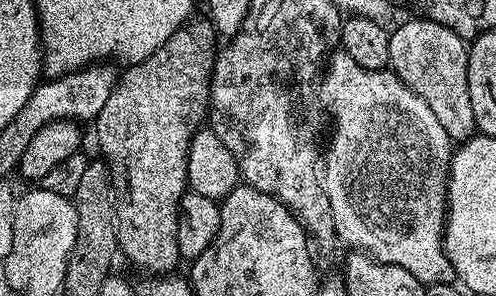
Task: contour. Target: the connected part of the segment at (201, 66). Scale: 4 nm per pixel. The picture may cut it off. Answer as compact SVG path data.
M195 17L193 20L187 21L186 25L181 26L160 48L156 48L156 52L152 52L152 56L142 59L140 62L133 63L129 68L121 71L118 85L108 96L108 101L104 103L104 108L100 108L96 119L96 127L98 126L98 146L102 149L100 154L101 161L106 163L110 170L110 178L114 181L114 197L116 205L114 207L114 217L118 220L118 248L121 257L127 258L134 266L146 270L150 276L166 276L171 273L170 270L174 265L180 262L178 256L178 245L176 244L176 224L178 223L178 209L180 208L180 200L183 194L187 193L186 185L186 169L188 168L188 148L192 136L207 121L208 111L210 108L210 77L214 71L214 60L216 57L216 45L214 46L214 38L216 39L216 31L214 25L205 17Z

